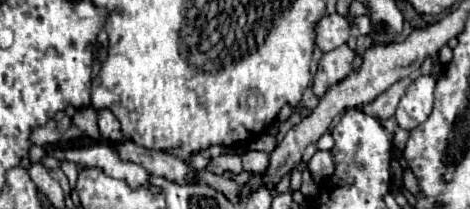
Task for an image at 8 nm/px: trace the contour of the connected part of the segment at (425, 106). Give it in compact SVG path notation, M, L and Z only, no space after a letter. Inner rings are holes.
M419 76L411 82L395 112L395 120L401 128L413 130L427 120L433 110L433 90L435 80L431 76Z

